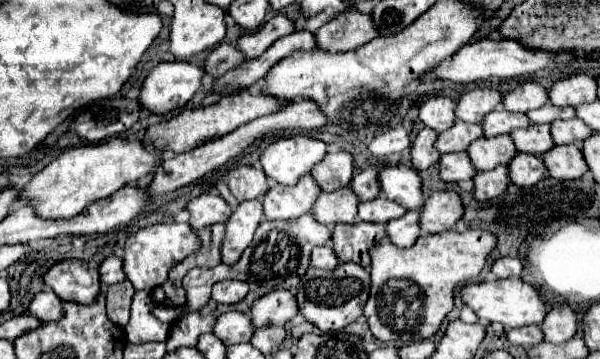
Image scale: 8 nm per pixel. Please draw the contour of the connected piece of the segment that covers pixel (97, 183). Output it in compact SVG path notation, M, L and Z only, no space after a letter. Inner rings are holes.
M116 137L98 145L72 147L60 153L38 175L34 175L30 183L26 183L20 189L18 199L32 205L36 209L36 215L44 219L76 217L78 213L86 211L90 203L114 195L120 187L142 179L148 171L154 169L156 161L158 161L158 153L146 151L140 139L128 141Z

